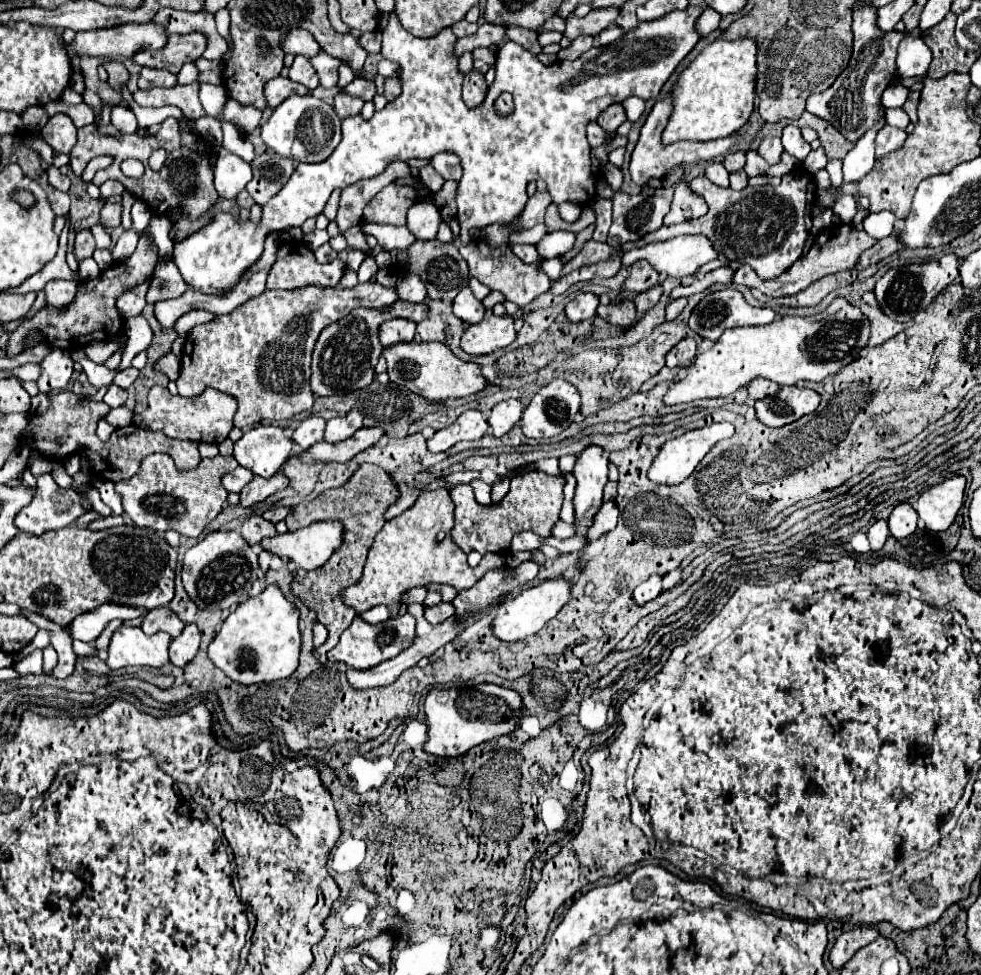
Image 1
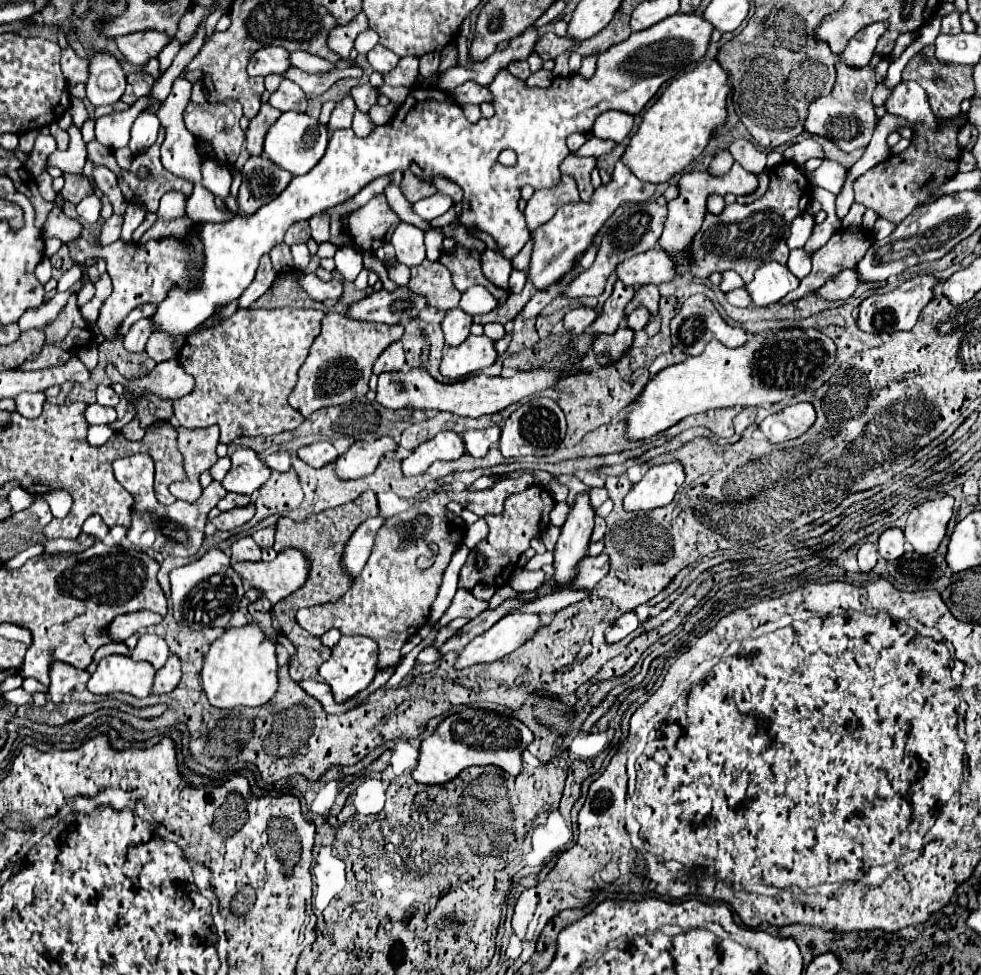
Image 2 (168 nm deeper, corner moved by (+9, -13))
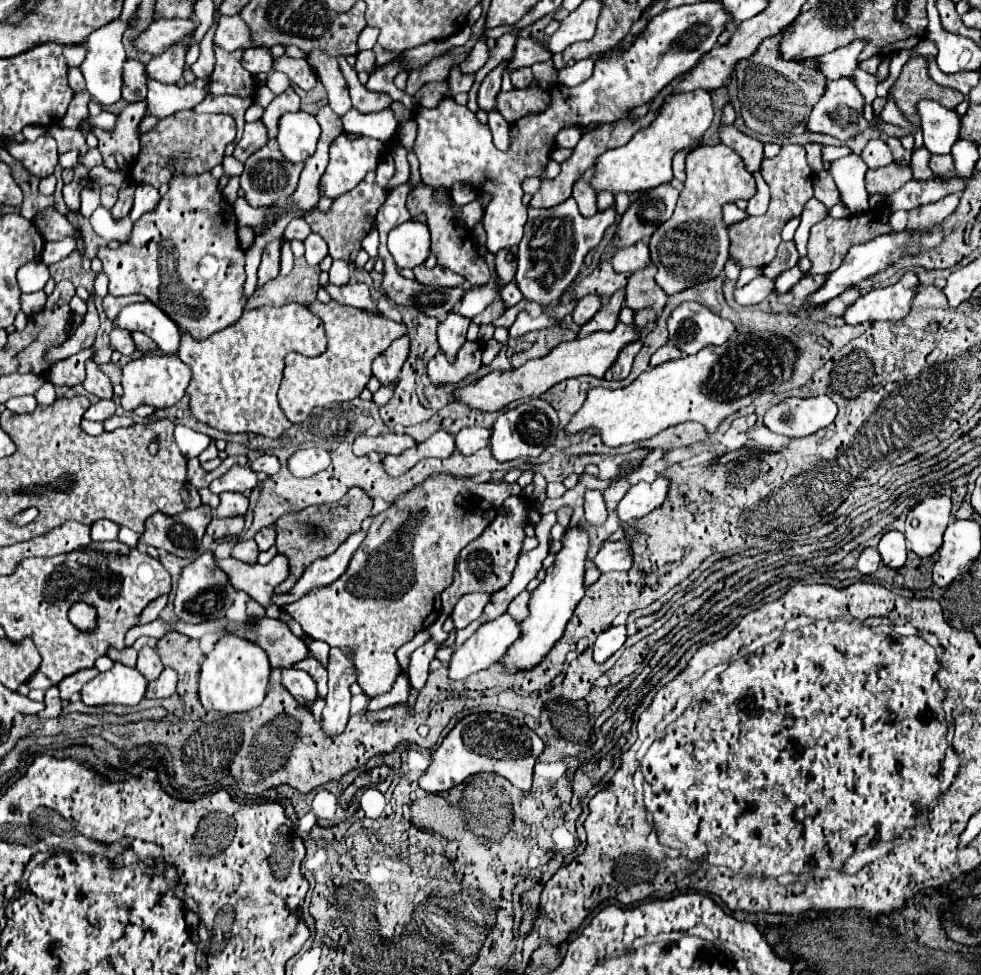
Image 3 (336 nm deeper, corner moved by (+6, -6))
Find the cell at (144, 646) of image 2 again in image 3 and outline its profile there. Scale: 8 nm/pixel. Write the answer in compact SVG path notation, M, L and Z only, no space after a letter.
M142 647L138 653L138 663L136 663L138 671L142 671L142 675L146 675L148 681L158 679L158 675L164 671L164 665L160 661L160 655L156 649L152 647Z

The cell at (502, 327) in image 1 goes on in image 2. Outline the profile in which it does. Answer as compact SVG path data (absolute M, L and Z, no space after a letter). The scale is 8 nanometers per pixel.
M469 334L461 346L443 348L443 360L439 364L439 372L445 378L461 380L471 372L491 366L495 358L497 352L493 348L493 340L489 340L485 334L483 336Z

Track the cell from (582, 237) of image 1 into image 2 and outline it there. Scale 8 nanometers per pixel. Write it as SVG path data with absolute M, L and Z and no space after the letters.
M527 281L521 294L511 294L503 306L495 308L495 310L493 310L493 312L489 312L489 314L475 316L475 318L473 318L473 322L475 322L475 324L489 324L489 322L505 324L505 322L513 320L513 318L515 318L515 316L523 310L523 306L527 304L527 300L529 300L529 298L531 298L531 296L533 296L536 292L534 290L535 288L533 288L531 282Z

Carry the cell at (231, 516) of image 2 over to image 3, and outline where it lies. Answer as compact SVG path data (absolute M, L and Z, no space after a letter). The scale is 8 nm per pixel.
M214 517L206 529L208 535L214 539L220 537L238 537L244 529L244 517Z

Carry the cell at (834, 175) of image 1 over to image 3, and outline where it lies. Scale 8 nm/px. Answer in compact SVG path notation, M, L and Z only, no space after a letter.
M846 155L832 161L828 167L828 173L832 175L836 187L840 189L840 197L852 215L868 211L868 193L864 189L866 171L868 167L858 155Z

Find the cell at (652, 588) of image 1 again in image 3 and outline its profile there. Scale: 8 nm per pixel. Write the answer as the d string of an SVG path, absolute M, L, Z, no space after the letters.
M616 625L616 627L608 627L606 631L602 631L594 643L594 661L602 663L608 657L612 657L626 641L626 625Z

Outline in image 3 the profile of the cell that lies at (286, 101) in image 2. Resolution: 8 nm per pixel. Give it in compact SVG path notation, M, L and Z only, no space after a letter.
M288 87L282 95L278 95L278 97L268 105L268 109L266 109L264 115L262 115L262 121L264 121L266 127L268 127L270 139L274 139L274 135L276 135L276 131L278 131L278 119L280 119L284 113L288 113L288 111L298 111L298 109L300 109L300 97L296 95L294 87Z

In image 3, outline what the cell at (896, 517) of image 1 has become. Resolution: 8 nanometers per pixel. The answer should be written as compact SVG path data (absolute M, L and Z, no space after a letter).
M886 531L878 543L882 563L888 567L902 567L906 561L906 539L900 531Z

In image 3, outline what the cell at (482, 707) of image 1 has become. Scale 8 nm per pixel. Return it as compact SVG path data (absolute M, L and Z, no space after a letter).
M470 713L462 717L444 737L442 745L432 753L430 767L420 777L424 791L448 791L474 773L502 773L518 789L528 791L532 785L532 769L542 753L542 739L520 719L510 719L502 713Z

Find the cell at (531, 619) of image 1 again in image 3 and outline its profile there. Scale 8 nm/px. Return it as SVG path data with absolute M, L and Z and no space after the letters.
M508 613L500 615L494 621L482 623L476 633L452 653L448 669L450 679L464 679L476 671L488 669L490 665L498 663L502 655L506 655L510 645L518 641L520 635L520 623Z

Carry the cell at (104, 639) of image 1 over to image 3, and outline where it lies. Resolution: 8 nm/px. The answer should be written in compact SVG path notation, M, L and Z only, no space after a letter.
M110 647L108 653L106 653L112 661L122 661L126 665L136 665L136 657L138 657L138 651L134 647L124 647L124 649L116 649L116 647Z

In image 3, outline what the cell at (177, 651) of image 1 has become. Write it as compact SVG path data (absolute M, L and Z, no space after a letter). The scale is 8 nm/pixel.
M166 667L156 681L148 683L146 697L148 699L152 699L152 697L170 697L176 691L176 683L178 683L178 673L172 667Z

